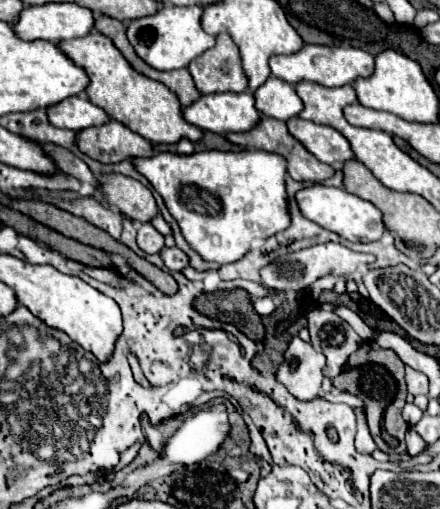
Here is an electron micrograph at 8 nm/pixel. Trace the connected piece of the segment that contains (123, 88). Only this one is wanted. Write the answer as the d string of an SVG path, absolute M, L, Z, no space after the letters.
M92 32L92 36L64 40L60 42L60 48L90 74L90 86L86 88L88 98L94 104L100 104L100 108L104 108L108 116L126 124L132 132L138 132L140 136L156 144L170 144L182 138L188 138L192 142L202 140L204 132L184 120L182 104L176 92L166 88L162 82L136 72L108 36Z

